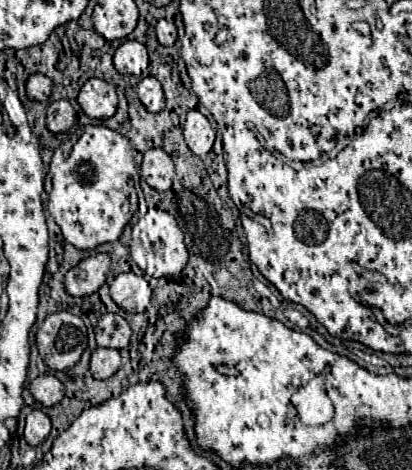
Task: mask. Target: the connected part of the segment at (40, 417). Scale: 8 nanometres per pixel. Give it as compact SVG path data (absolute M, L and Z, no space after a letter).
M33 410L31 414L27 414L25 440L29 446L43 444L45 438L49 436L49 430L51 430L51 420L43 410Z

